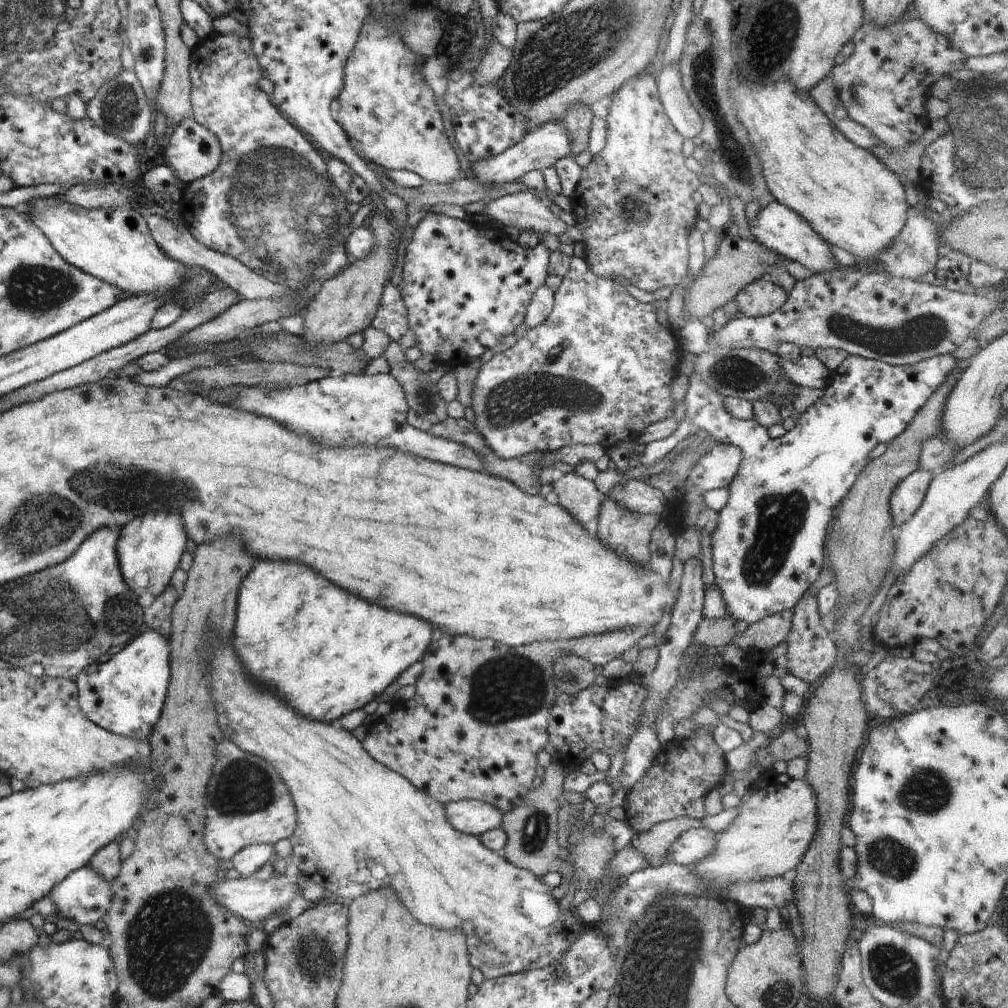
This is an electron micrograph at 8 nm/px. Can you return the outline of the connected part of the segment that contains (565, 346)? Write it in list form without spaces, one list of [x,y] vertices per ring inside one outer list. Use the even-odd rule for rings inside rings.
[[[572,256],[570,268],[566,276],[563,276],[560,287],[555,291],[554,304],[548,318],[540,326],[527,329],[524,336],[516,341],[514,346],[504,352],[494,354],[486,364],[482,364],[478,369],[476,384],[472,391],[471,407],[476,411],[476,427],[478,434],[487,440],[486,446],[496,456],[508,460],[528,453],[556,451],[563,446],[575,444],[600,445],[608,450],[622,441],[630,441],[632,434],[644,432],[652,423],[672,417],[675,406],[670,389],[672,384],[680,379],[678,368],[681,358],[681,342],[678,342],[676,332],[672,334],[669,326],[662,326],[658,322],[656,314],[652,303],[637,301],[620,282],[596,276],[585,260]]]

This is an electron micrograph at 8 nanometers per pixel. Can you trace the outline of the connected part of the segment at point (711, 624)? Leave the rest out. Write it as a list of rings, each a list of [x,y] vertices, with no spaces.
[[[730,615],[722,618],[703,618],[698,623],[693,640],[704,646],[716,646],[720,649],[732,642],[737,630],[734,627],[735,620]]]

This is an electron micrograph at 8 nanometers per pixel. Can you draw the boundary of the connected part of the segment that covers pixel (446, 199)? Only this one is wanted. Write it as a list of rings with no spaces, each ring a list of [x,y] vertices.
[[[362,158],[362,160],[370,167],[370,170],[380,178],[380,182],[382,182],[382,186],[384,186],[386,190],[390,190],[392,194],[396,194],[398,198],[401,198],[407,204],[410,212],[418,212],[435,204],[458,204],[458,206],[466,206],[466,204],[472,204],[472,202],[478,202],[480,200],[488,202],[499,199],[501,196],[506,196],[507,194],[530,190],[530,188],[520,181],[506,183],[505,185],[484,186],[483,184],[475,183],[467,177],[464,179],[456,179],[454,182],[444,182],[444,184],[424,182],[422,186],[418,186],[418,188],[414,189],[400,188],[400,186],[396,186],[396,184],[392,184],[392,182],[388,180],[389,170],[386,170],[384,167],[379,167],[377,164],[374,164],[374,162],[368,161],[367,158]]]

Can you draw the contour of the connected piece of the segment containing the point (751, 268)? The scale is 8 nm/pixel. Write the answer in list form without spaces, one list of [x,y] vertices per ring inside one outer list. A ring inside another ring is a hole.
[[[721,235],[716,256],[705,262],[704,270],[693,282],[693,293],[689,295],[688,318],[703,318],[726,303],[755,280],[769,277],[772,270],[780,265],[781,257],[759,242],[747,240],[738,235]]]

